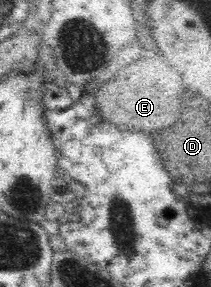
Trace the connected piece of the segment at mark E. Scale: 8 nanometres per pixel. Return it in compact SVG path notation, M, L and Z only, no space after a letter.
M160 56L140 58L116 72L116 76L96 90L96 109L102 119L130 131L160 130L172 126L178 120L180 96L184 92L184 80L176 76L174 66L168 66Z

